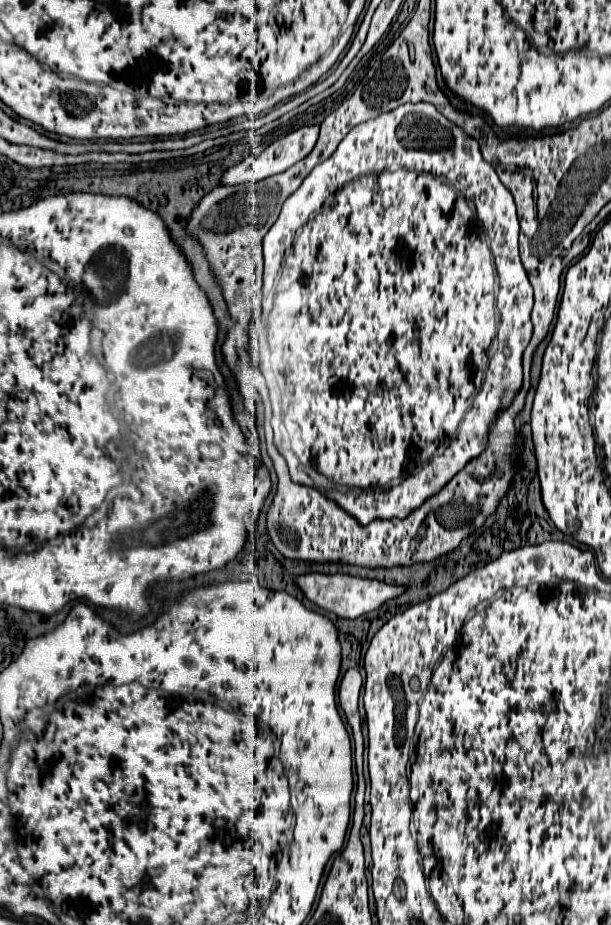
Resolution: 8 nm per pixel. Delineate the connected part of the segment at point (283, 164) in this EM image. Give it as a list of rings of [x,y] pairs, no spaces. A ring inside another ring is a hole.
[[[305,125],[277,141],[273,141],[253,163],[249,159],[225,171],[221,183],[237,185],[237,183],[259,183],[265,177],[275,173],[283,173],[303,157],[311,153],[319,137],[319,125]]]

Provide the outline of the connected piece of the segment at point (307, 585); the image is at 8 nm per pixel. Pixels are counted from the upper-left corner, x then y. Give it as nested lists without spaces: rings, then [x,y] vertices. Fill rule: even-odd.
[[[309,573],[309,575],[301,575],[297,577],[299,587],[303,589],[303,593],[307,595],[309,601],[313,601],[315,605],[319,605],[321,609],[335,613],[339,617],[345,619],[355,619],[359,615],[365,615],[377,607],[381,607],[385,601],[401,595],[405,589],[399,585],[387,585],[383,581],[375,581],[375,579],[359,579],[359,577],[349,577],[349,575],[321,575],[321,573]]]

